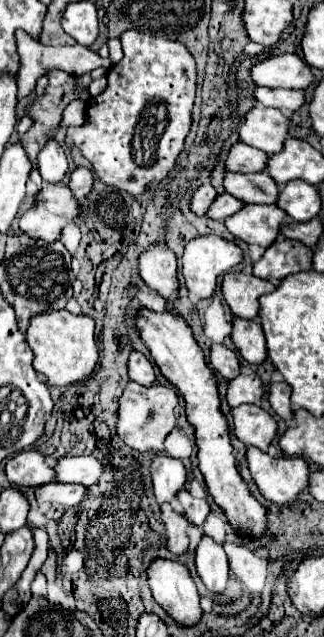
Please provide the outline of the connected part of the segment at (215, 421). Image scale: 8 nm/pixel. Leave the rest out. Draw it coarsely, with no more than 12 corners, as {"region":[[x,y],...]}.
{"region":[[143,307],[135,329],[185,399],[199,469],[237,531],[265,507],[237,473],[217,379],[191,327]]}

